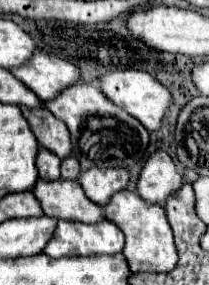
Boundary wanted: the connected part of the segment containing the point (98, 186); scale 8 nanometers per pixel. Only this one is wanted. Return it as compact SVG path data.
M86 169L80 173L80 185L86 197L96 205L106 205L110 197L128 185L126 169Z

